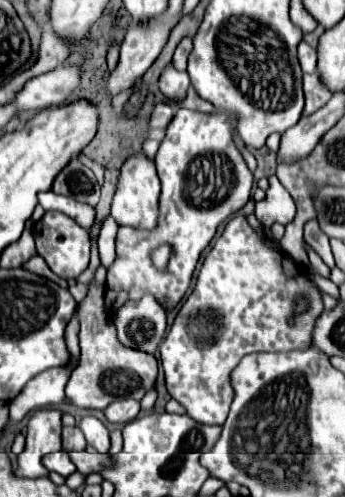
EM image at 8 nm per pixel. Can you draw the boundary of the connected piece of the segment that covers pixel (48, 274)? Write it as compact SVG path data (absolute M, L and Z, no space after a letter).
M33 256L33 258L29 258L29 262L25 262L25 264L23 264L23 268L25 268L25 270L29 270L29 272L35 272L35 274L41 274L43 278L49 278L49 280L57 282L59 286L67 288L67 282L65 282L65 280L61 280L57 274L53 274L41 256Z

